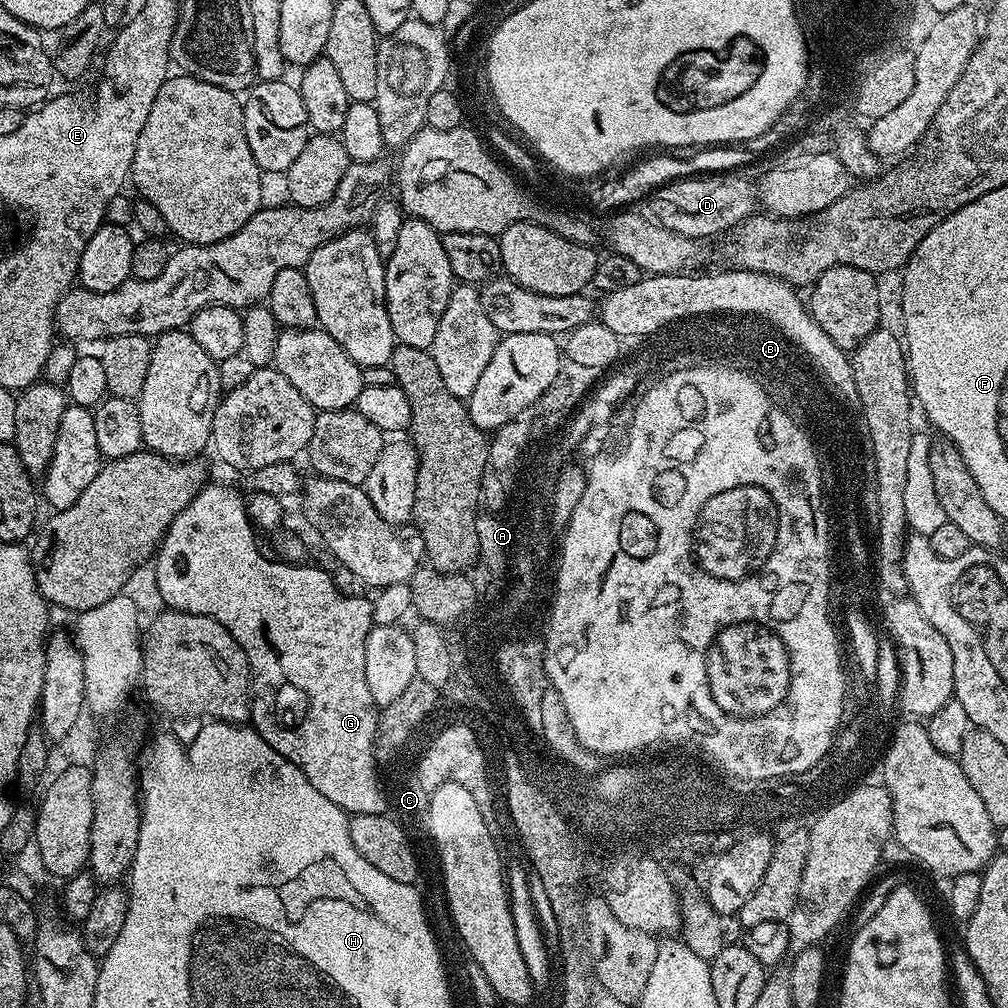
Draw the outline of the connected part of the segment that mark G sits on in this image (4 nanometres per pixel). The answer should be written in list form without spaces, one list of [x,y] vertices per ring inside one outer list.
[[[205,483],[200,493],[190,502],[190,506],[186,506],[186,510],[182,510],[182,514],[178,514],[178,518],[174,518],[174,522],[168,528],[168,533],[164,535],[160,547],[154,553],[156,588],[160,591],[161,598],[168,603],[165,605],[169,609],[209,616],[222,622],[222,626],[226,626],[226,630],[236,639],[238,646],[242,646],[248,659],[250,691],[252,693],[251,727],[255,728],[256,733],[262,738],[266,738],[266,742],[270,742],[270,746],[274,746],[274,750],[278,750],[278,754],[282,754],[282,758],[294,762],[294,766],[298,766],[298,770],[302,770],[302,774],[306,774],[306,778],[310,778],[310,786],[314,786],[314,790],[318,790],[318,794],[330,798],[330,802],[334,802],[334,806],[351,814],[354,810],[368,806],[368,796],[366,796],[368,766],[364,764],[362,756],[368,752],[368,744],[377,735],[378,709],[374,697],[370,694],[370,686],[366,686],[366,677],[364,676],[366,672],[366,638],[374,627],[372,621],[373,601],[368,598],[363,600],[360,596],[343,596],[336,589],[335,582],[320,568],[303,568],[304,564],[300,562],[281,562],[282,564],[279,564],[278,561],[263,556],[259,546],[256,545],[256,536],[252,530],[254,531],[253,519],[248,513],[245,497],[240,497],[239,490],[231,488],[228,484]]]

